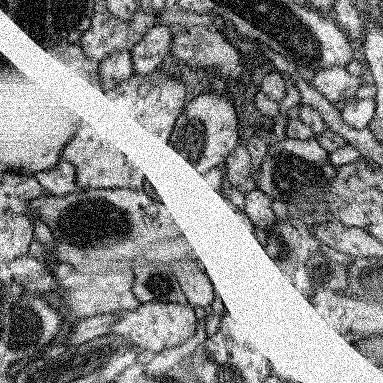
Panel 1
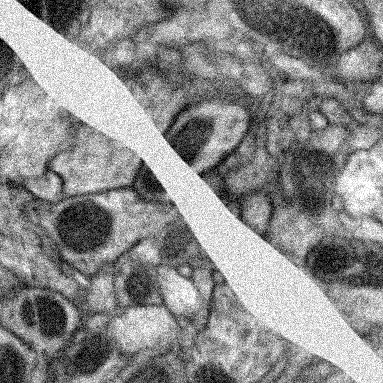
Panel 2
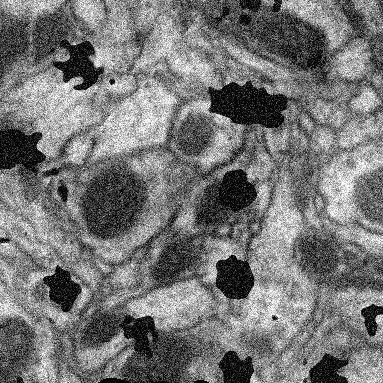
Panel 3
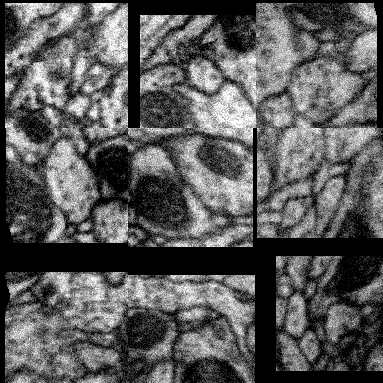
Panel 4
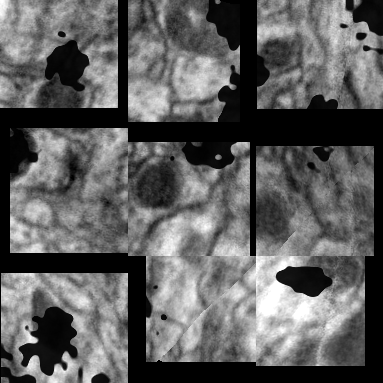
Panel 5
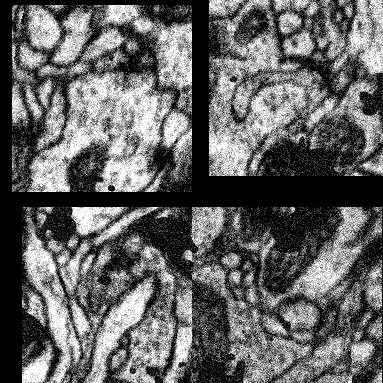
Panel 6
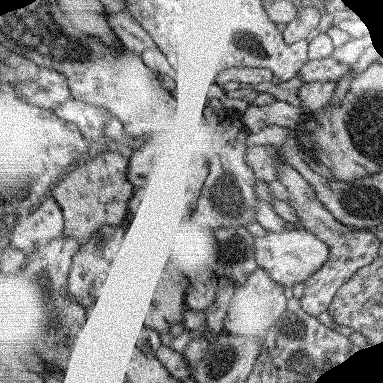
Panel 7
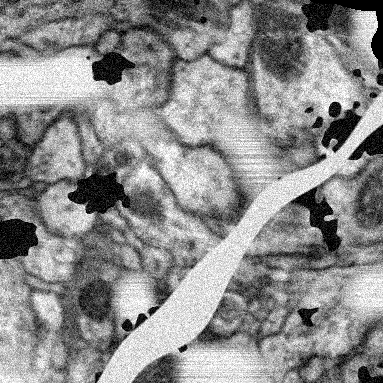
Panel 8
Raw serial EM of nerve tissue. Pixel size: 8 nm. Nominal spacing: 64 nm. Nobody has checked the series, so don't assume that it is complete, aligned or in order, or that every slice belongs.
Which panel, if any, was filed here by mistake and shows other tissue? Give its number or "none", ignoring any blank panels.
6

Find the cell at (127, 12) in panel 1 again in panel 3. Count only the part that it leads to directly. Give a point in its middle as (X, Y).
(89, 6)

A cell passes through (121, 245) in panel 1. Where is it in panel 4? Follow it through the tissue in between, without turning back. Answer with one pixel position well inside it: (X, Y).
(147, 114)

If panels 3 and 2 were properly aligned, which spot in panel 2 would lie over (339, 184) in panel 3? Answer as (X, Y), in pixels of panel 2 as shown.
(360, 183)

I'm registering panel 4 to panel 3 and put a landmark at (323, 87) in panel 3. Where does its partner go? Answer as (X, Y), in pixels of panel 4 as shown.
(320, 293)

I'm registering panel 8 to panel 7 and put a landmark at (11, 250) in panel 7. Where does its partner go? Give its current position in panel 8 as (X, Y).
(232, 3)

